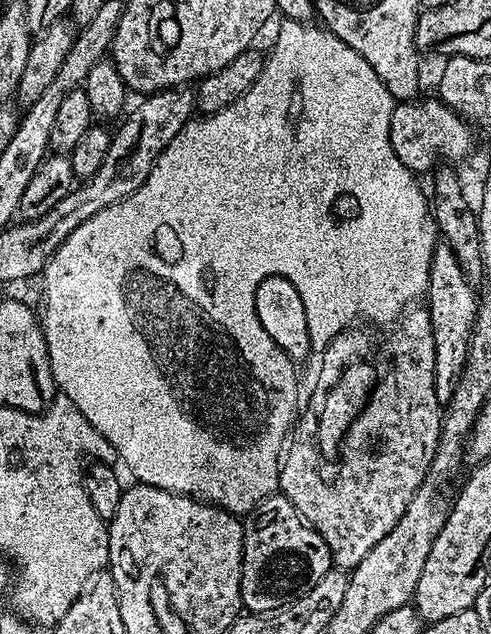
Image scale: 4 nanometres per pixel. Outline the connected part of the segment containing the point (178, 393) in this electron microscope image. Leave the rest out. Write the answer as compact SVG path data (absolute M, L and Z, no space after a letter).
M284 20L281 25L281 28L276 32L276 41L272 44L272 53L267 53L262 74L258 74L258 82L254 82L254 86L250 86L250 90L246 90L246 94L242 94L242 98L238 98L238 102L234 102L226 110L201 115L199 117L201 120L199 118L189 120L188 125L178 134L178 138L174 138L174 142L170 142L170 146L166 146L166 150L162 150L162 154L154 162L146 182L142 182L142 186L138 186L138 190L134 190L134 194L130 194L130 198L94 214L94 218L82 222L82 226L78 226L78 230L74 230L74 234L70 234L70 238L66 238L66 242L62 242L62 246L58 246L58 250L48 259L48 265L42 273L42 281L44 280L42 327L48 347L48 361L52 367L52 377L56 380L57 389L66 398L70 398L70 402L74 402L74 406L78 406L78 410L82 410L86 422L90 422L90 426L94 426L94 430L98 430L98 434L102 434L102 438L106 438L106 442L110 442L110 446L114 446L119 463L121 465L124 463L136 475L135 479L139 483L149 484L167 492L177 492L183 496L193 496L196 500L202 500L206 504L214 504L217 508L225 508L227 512L237 514L252 512L267 496L273 495L279 489L282 449L292 431L292 425L298 419L298 404L296 408L297 365L275 344L273 338L266 334L257 314L255 314L254 296L255 291L258 290L258 284L267 276L281 276L289 279L298 290L298 295L302 298L302 303L305 306L306 325L311 343L323 346L329 344L339 332L344 331L345 328L353 327L357 322L364 321L372 326L388 326L399 320L406 306L415 305L428 291L430 258L438 243L436 221L430 215L430 204L426 199L425 189L423 192L419 182L416 181L419 179L409 168L402 166L402 162L398 162L398 158L390 146L390 114L394 107L394 101L390 90L386 90L382 78L378 78L378 74L374 74L370 62L366 62L366 58L362 58L362 54L358 54L358 50L350 50L350 46L346 46L346 42L342 42L342 38L338 38L319 23Z

